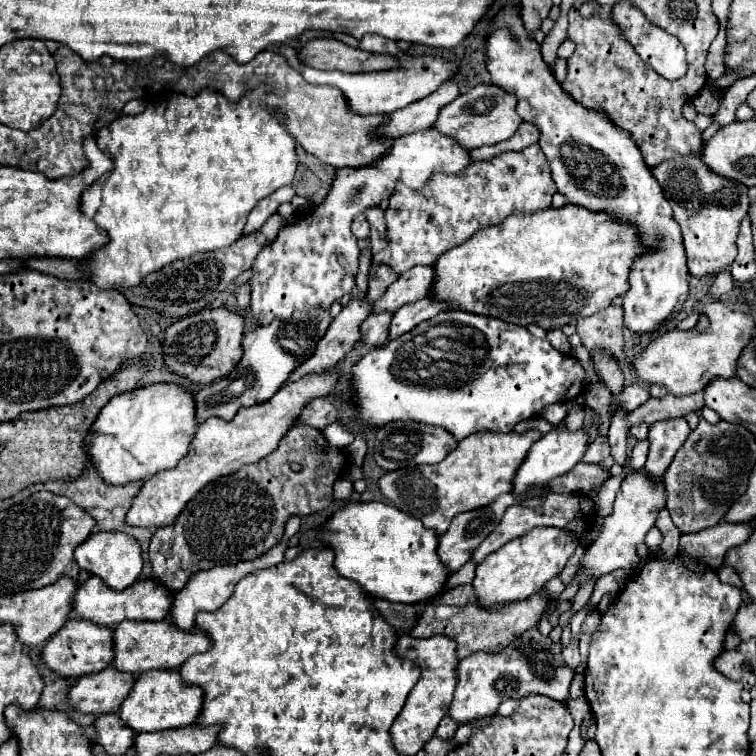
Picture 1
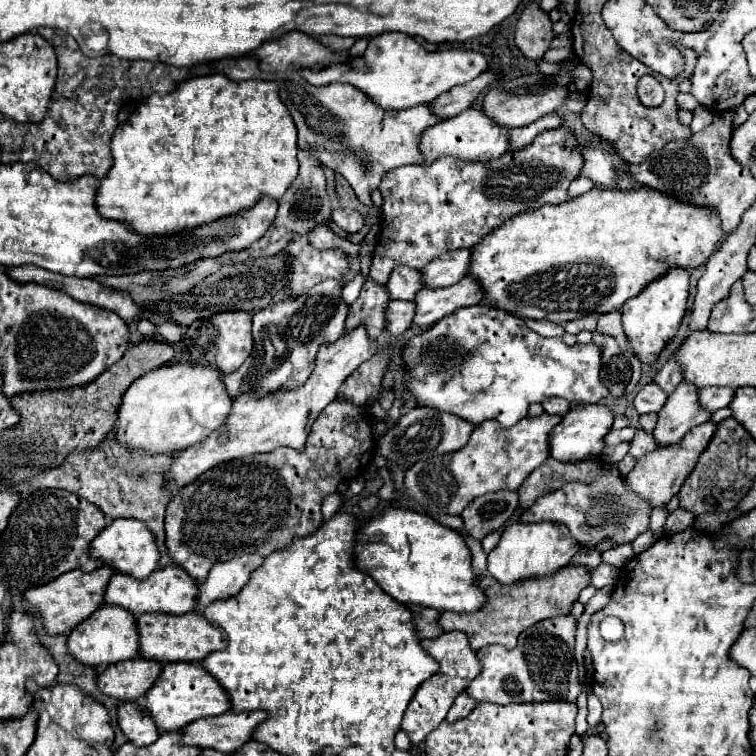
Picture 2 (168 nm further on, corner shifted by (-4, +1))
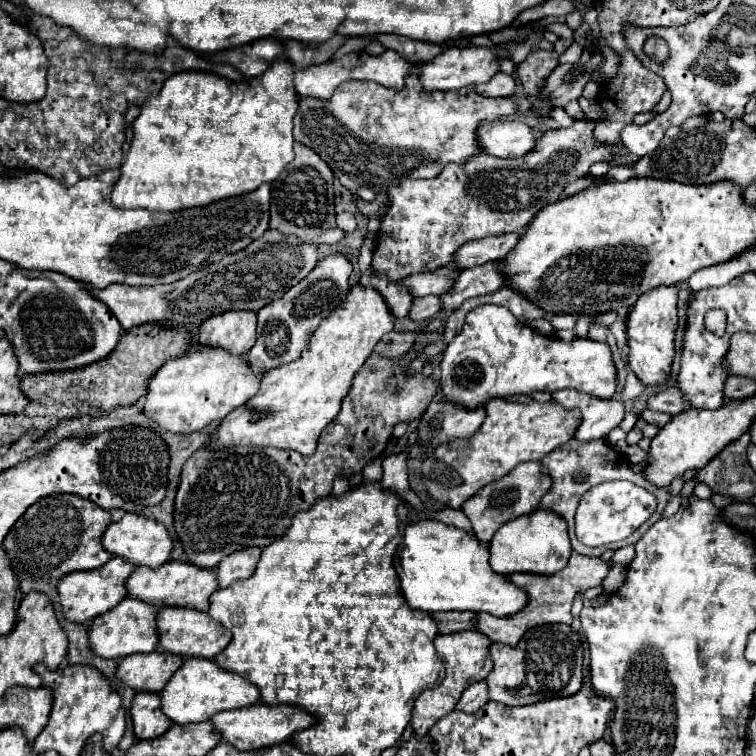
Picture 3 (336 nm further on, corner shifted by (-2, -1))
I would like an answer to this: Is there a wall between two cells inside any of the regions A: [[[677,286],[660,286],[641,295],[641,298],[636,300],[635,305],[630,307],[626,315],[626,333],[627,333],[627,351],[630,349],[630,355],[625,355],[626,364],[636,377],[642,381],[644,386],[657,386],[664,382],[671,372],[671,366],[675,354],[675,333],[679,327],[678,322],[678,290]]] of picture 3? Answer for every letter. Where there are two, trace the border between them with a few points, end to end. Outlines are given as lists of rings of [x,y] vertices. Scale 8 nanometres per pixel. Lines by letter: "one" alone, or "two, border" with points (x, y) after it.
A: one

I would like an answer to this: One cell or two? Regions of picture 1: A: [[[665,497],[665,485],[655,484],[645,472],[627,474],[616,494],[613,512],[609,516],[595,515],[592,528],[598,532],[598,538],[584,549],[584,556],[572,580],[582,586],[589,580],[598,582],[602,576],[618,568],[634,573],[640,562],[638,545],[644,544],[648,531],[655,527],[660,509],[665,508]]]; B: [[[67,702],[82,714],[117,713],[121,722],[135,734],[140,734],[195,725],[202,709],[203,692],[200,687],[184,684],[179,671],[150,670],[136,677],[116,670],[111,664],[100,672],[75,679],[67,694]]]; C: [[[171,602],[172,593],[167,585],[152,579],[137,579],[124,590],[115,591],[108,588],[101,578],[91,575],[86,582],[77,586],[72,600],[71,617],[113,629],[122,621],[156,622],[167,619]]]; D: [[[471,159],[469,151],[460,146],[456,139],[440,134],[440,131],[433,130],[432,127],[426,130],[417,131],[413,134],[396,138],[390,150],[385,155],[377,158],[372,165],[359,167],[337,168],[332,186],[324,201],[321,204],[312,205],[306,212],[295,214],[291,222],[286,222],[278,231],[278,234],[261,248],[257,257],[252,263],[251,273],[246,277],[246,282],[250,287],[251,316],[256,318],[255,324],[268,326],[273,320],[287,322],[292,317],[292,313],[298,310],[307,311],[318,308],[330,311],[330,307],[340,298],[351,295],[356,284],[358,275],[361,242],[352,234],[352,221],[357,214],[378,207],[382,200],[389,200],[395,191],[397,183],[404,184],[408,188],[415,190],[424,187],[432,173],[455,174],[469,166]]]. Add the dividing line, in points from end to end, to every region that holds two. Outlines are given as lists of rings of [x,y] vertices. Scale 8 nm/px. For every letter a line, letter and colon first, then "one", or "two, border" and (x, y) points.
A: one
B: two, border (137, 677), (119, 704), (117, 712)
C: one
D: one

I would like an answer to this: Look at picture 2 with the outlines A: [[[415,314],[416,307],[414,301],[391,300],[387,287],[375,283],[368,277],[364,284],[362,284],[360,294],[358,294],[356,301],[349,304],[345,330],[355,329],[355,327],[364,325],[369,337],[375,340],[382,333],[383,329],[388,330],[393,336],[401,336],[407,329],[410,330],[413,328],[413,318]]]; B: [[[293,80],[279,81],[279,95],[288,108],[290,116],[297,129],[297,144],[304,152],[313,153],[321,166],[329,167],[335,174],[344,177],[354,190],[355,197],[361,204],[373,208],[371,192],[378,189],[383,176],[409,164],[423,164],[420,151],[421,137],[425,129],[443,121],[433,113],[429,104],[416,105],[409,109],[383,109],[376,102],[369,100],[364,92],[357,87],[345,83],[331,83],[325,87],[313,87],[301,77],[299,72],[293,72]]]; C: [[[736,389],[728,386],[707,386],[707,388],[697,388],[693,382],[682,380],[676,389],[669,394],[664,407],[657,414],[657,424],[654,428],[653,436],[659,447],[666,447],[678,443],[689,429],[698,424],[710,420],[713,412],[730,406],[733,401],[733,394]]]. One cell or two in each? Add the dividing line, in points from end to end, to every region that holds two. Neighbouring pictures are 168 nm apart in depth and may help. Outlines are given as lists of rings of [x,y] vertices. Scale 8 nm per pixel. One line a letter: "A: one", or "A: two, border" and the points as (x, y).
A: two, border (391, 300), (387, 304), (385, 311), (385, 328)
B: one
C: two, border (699, 388), (699, 402), (712, 412)

